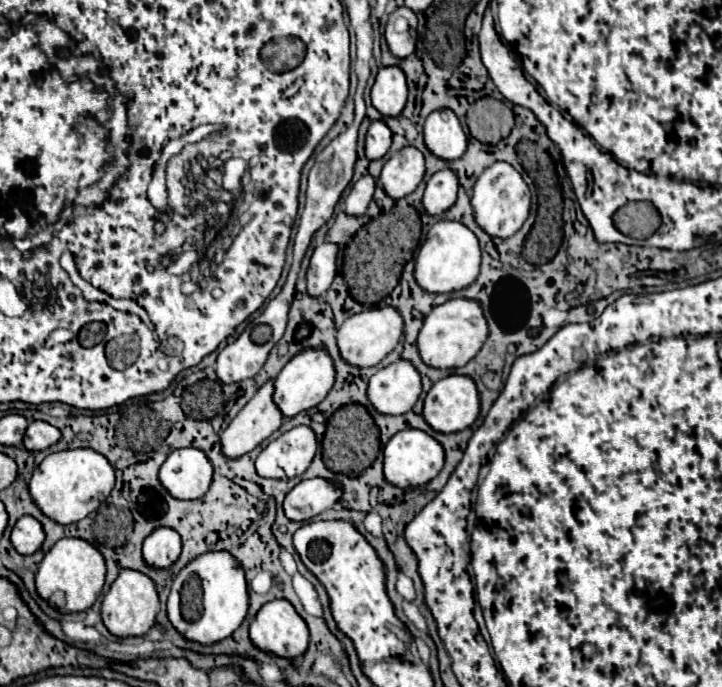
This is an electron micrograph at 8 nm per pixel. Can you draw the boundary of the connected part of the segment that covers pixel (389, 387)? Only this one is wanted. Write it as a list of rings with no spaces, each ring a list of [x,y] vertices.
[[[396,360],[378,370],[368,384],[368,398],[382,414],[406,414],[422,392],[422,378],[410,360]]]

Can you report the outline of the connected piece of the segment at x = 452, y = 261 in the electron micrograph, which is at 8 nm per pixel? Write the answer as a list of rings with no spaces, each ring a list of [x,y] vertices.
[[[440,220],[420,244],[416,258],[416,282],[426,292],[456,292],[470,286],[480,270],[480,244],[474,232],[458,220]]]

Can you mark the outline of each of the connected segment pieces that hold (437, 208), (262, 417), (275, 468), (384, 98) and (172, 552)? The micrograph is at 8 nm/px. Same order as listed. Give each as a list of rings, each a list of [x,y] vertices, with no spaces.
[[[450,168],[438,170],[428,180],[424,190],[424,208],[428,210],[428,214],[440,214],[448,210],[456,202],[456,190],[458,190],[456,172]]]
[[[268,380],[258,388],[252,400],[236,414],[230,426],[222,432],[222,452],[230,458],[238,458],[254,450],[272,432],[276,432],[284,420],[284,414],[272,400],[274,380]]]
[[[294,426],[272,440],[256,458],[256,472],[264,478],[294,478],[306,472],[318,450],[310,426]]]
[[[380,66],[376,82],[372,86],[372,104],[384,116],[398,116],[406,106],[408,86],[402,68]]]
[[[156,528],[144,540],[144,560],[156,568],[168,568],[180,556],[180,550],[182,540],[174,528]]]

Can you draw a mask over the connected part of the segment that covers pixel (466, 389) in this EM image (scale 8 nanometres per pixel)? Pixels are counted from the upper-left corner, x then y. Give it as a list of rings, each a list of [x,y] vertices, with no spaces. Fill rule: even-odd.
[[[450,374],[450,376],[438,380],[430,388],[430,392],[424,400],[424,418],[438,432],[446,432],[446,434],[460,432],[460,430],[472,426],[476,422],[478,414],[480,414],[480,394],[478,394],[478,388],[470,376]]]

